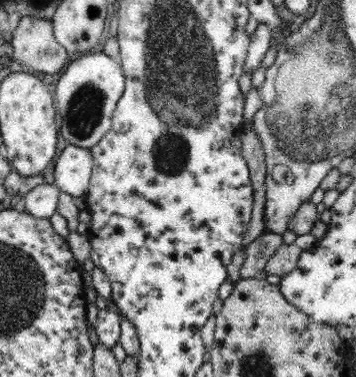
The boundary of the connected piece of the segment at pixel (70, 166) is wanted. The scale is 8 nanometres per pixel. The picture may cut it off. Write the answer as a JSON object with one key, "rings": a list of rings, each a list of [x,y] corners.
{"rings":[[[67,145],[55,165],[55,187],[77,197],[85,197],[93,175],[93,155],[87,149]]]}

